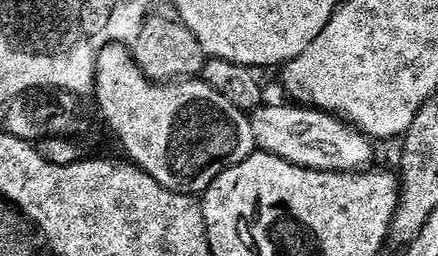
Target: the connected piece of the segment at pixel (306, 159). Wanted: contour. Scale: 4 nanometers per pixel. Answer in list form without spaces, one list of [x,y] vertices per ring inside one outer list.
[[[267,103],[250,114],[255,143],[262,152],[272,153],[289,163],[300,165],[306,169],[320,169],[330,173],[354,173],[366,170],[370,166],[367,164],[375,157],[374,151],[371,150],[372,138],[356,129],[354,124],[314,107],[300,107],[295,103],[286,104],[270,105]]]

